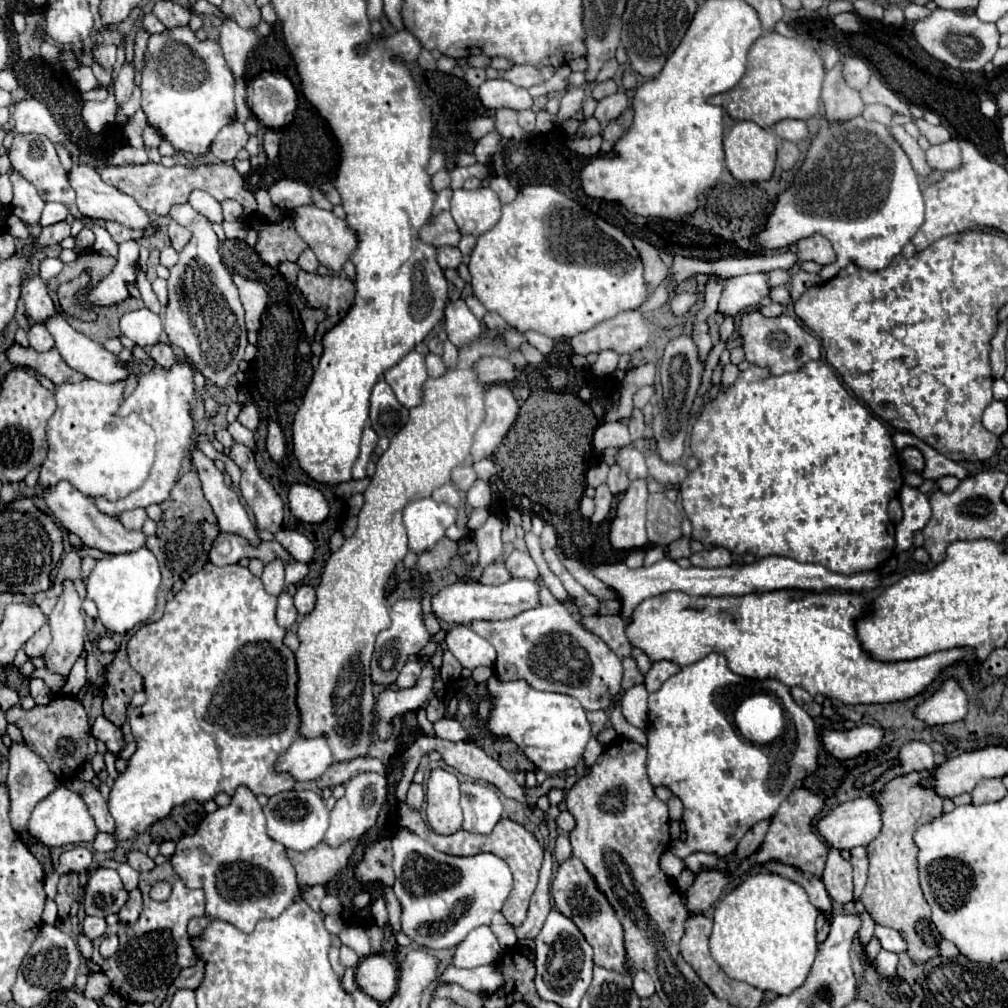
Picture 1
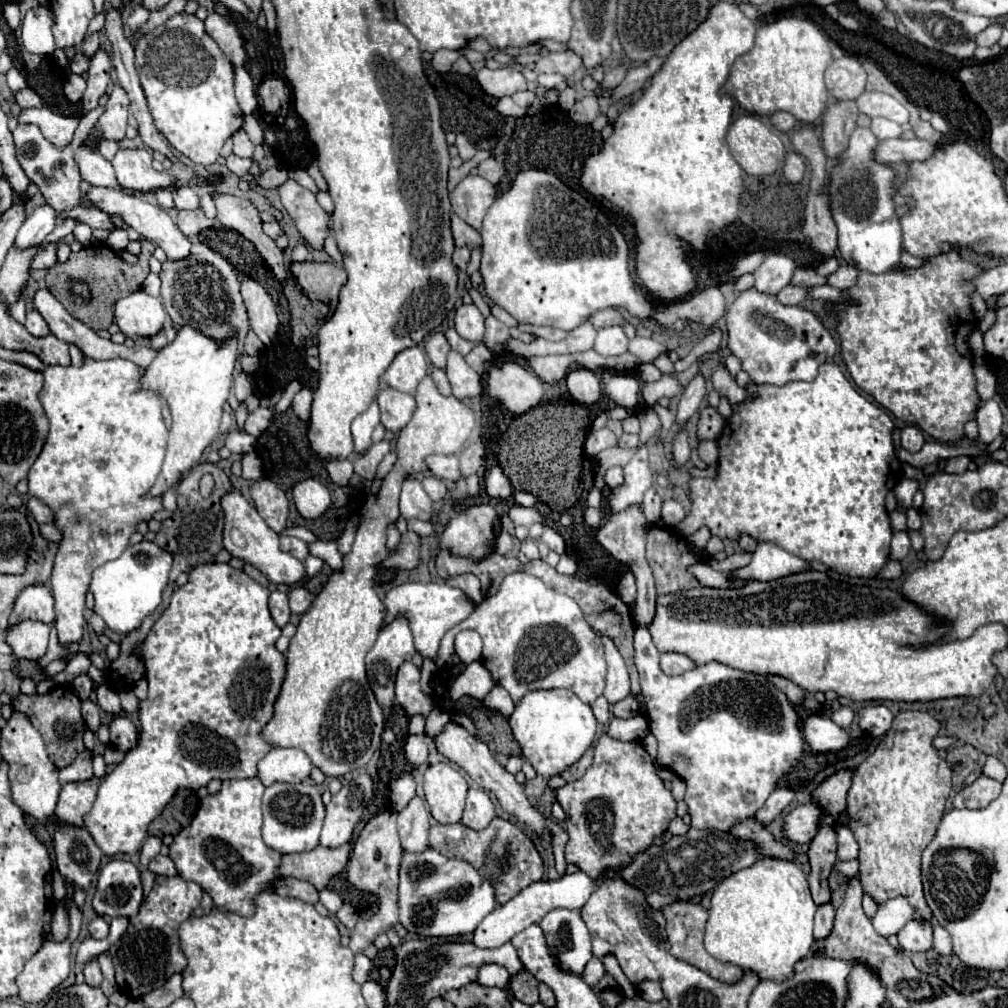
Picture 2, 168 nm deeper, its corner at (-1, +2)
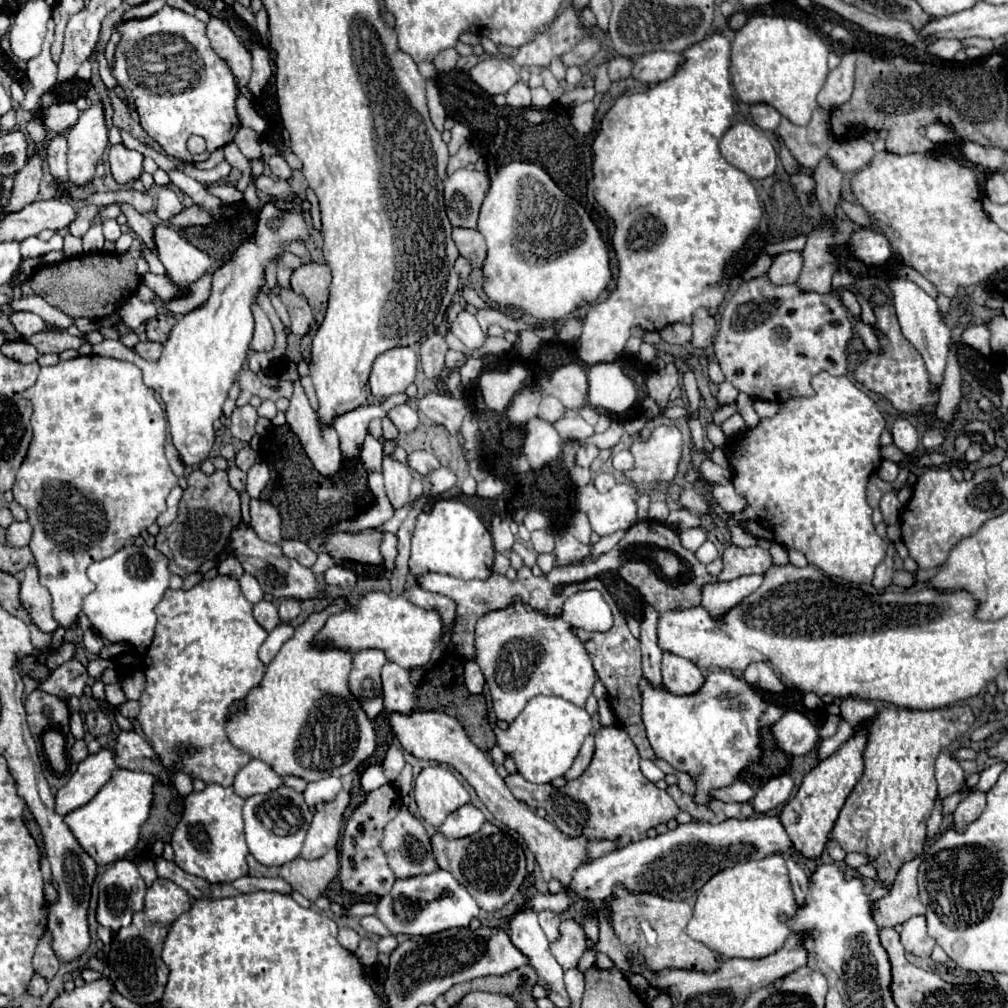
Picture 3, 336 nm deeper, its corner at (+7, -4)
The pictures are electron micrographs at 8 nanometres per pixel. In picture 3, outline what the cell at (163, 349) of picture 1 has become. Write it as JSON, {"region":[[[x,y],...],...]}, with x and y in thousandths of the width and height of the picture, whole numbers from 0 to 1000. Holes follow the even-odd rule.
{"region":[[[156,312],[154,315],[146,317],[146,335],[152,339],[164,339],[168,335],[170,325],[174,323],[174,315],[170,312]]]}

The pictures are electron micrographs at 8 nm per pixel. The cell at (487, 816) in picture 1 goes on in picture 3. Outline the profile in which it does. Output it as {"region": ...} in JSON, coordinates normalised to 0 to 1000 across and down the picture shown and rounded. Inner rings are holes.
{"region":[[[461,798],[461,800],[453,802],[449,808],[445,808],[441,812],[441,817],[438,817],[438,821],[434,821],[434,825],[438,825],[445,833],[453,833],[453,831],[467,829],[469,825],[475,825],[479,815],[481,815],[479,806],[475,802],[471,802],[469,798]]]}

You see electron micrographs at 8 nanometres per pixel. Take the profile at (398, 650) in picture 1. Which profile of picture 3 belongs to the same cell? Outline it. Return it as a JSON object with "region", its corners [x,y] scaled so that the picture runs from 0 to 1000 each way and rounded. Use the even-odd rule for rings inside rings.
{"region":[[[358,645],[350,651],[346,669],[346,685],[356,694],[358,702],[370,714],[380,704],[380,687],[376,665],[384,657],[378,645]]]}

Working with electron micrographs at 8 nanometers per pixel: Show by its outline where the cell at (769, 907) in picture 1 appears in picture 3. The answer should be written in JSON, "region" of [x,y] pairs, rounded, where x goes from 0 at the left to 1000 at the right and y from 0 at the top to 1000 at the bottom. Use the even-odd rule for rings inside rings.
{"region":[[[767,847],[707,867],[691,885],[682,927],[709,942],[713,948],[757,950],[773,942],[785,929],[783,919],[779,919],[773,909],[785,909],[789,903],[791,895],[783,877],[779,853],[775,847]]]}

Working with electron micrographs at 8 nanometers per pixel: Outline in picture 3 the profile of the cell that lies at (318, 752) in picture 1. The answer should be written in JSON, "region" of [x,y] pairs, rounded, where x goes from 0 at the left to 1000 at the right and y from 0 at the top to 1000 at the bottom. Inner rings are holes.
{"region":[[[249,754],[243,762],[239,762],[231,774],[231,784],[239,792],[247,792],[253,788],[265,788],[279,780],[279,770],[275,770],[263,756]]]}

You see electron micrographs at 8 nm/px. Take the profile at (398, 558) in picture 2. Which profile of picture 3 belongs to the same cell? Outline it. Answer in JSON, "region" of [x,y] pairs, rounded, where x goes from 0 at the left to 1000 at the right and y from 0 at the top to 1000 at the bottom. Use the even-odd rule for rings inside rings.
{"region":[[[374,526],[360,528],[332,528],[322,532],[320,546],[336,556],[352,556],[358,560],[380,560],[380,552],[376,548],[378,532]]]}

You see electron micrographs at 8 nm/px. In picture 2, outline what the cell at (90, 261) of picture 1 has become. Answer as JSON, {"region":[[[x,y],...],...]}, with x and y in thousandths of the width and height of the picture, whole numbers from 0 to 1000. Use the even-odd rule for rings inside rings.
{"region":[[[142,238],[142,248],[138,252],[138,260],[134,264],[130,262],[124,262],[110,246],[104,244],[104,250],[100,246],[80,246],[76,252],[70,252],[70,256],[64,260],[64,262],[55,262],[53,266],[49,266],[49,272],[47,272],[47,286],[49,290],[61,298],[61,302],[66,306],[66,310],[76,315],[78,319],[82,319],[84,323],[88,323],[90,327],[98,329],[98,327],[106,327],[110,321],[112,321],[112,304],[116,298],[136,290],[146,272],[150,270],[148,268],[148,256],[154,248],[154,242],[148,240],[148,238]],[[74,278],[84,278],[88,280],[90,284],[90,300],[80,300],[78,296],[70,296],[70,290],[68,290],[68,282],[74,280]]]}

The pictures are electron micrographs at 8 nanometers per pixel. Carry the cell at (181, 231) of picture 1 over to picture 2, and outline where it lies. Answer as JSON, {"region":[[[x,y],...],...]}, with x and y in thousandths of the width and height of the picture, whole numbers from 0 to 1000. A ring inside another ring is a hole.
{"region":[[[178,208],[176,224],[184,234],[195,234],[205,226],[219,226],[219,220],[207,218],[201,208]]]}

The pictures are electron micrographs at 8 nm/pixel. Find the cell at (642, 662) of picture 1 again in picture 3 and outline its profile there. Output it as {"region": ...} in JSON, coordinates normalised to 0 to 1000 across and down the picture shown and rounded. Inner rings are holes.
{"region":[[[713,665],[703,667],[697,683],[686,690],[646,683],[640,675],[634,683],[638,688],[638,716],[650,748],[689,774],[693,798],[701,798],[707,782],[723,780],[743,756],[755,752],[751,714],[759,704],[759,696],[739,675]]]}

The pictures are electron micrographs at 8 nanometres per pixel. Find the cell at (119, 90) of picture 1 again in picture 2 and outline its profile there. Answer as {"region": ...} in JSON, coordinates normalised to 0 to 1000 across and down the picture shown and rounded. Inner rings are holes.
{"region":[[[116,83],[114,89],[108,93],[108,101],[104,105],[104,113],[98,117],[92,129],[100,129],[100,139],[122,139],[126,127],[126,113],[128,113],[128,97],[124,89]]]}

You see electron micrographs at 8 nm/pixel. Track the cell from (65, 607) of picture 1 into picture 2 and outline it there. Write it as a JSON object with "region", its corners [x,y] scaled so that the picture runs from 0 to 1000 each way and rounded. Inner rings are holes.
{"region":[[[84,355],[84,361],[82,363],[47,363],[43,367],[43,373],[45,373],[45,385],[43,385],[43,391],[41,391],[41,401],[45,405],[45,411],[49,415],[49,433],[47,433],[47,438],[37,454],[37,458],[31,462],[29,466],[29,490],[31,492],[37,492],[41,494],[53,508],[55,508],[55,522],[63,528],[63,536],[59,538],[59,548],[55,552],[55,563],[53,563],[53,571],[51,571],[51,587],[53,587],[53,593],[55,593],[55,625],[57,625],[57,631],[59,631],[59,639],[61,641],[66,641],[66,639],[74,639],[80,635],[82,631],[82,619],[84,619],[84,587],[88,583],[88,577],[90,577],[90,567],[94,565],[94,562],[102,562],[104,558],[112,556],[112,554],[118,554],[120,548],[126,544],[126,538],[128,538],[128,532],[134,528],[134,522],[138,516],[150,516],[152,514],[152,508],[158,508],[162,502],[160,502],[160,494],[146,494],[146,486],[152,482],[160,462],[162,462],[162,452],[164,452],[164,442],[166,442],[166,423],[164,423],[164,417],[160,413],[160,397],[156,391],[152,389],[144,389],[140,387],[140,381],[138,381],[138,373],[140,373],[140,365],[134,363],[132,359],[128,357],[90,357],[90,355]]]}

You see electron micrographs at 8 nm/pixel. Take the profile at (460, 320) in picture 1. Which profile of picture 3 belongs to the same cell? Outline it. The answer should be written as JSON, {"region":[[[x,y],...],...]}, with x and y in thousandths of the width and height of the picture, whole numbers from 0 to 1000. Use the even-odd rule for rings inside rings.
{"region":[[[459,308],[453,315],[451,315],[451,321],[449,321],[449,327],[447,327],[465,347],[469,345],[475,345],[479,339],[481,339],[481,329],[477,327],[473,315],[469,312],[465,312],[463,308]]]}

